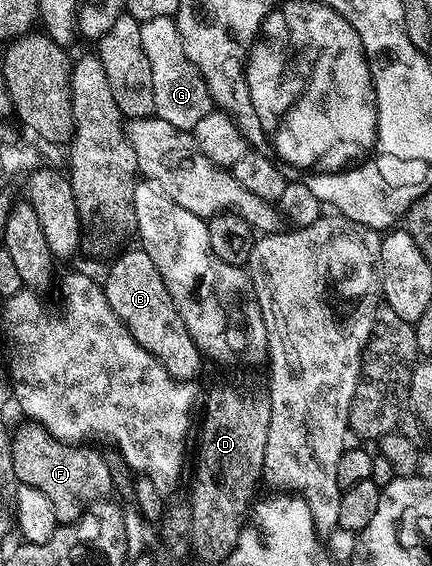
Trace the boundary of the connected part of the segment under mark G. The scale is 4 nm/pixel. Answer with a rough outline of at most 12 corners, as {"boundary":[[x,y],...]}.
{"boundary":[[175,19],[141,23],[155,115],[195,130],[214,101]]}

